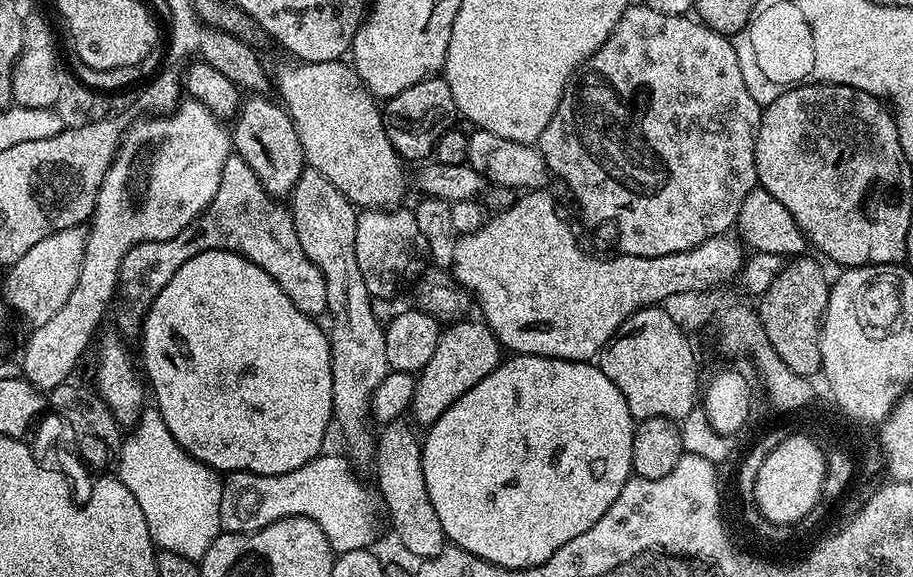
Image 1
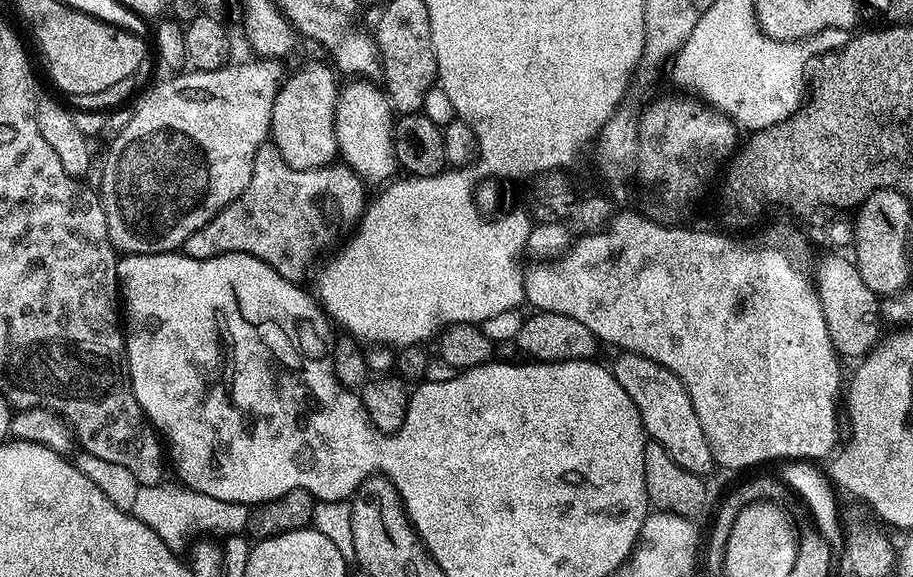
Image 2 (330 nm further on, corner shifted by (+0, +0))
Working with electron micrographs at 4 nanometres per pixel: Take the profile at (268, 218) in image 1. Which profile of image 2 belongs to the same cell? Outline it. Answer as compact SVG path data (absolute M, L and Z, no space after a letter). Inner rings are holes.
M265 142L258 146L258 154L254 154L254 170L250 174L250 186L234 198L202 230L194 230L190 238L182 245L183 255L190 258L205 260L222 254L250 254L266 266L278 270L282 278L287 280L303 281L307 274L312 259L319 254L320 250L331 240L336 232L336 224L351 225L363 215L366 207L366 196L364 200L364 184L360 173L344 162L333 162L315 168L314 170L294 170L286 166L282 154L278 154L276 145Z

